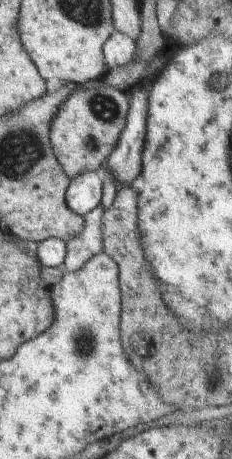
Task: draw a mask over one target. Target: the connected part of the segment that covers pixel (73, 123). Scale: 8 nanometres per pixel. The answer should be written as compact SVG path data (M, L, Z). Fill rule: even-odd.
M89 86L76 90L64 102L64 108L52 118L50 142L56 160L72 180L80 172L101 171L112 154L128 118L129 93L110 86Z

